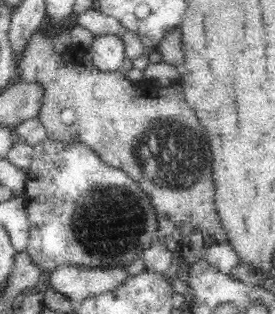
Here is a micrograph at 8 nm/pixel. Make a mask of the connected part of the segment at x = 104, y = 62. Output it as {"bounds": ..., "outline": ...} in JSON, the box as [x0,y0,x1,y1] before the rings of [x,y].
{"bounds":[89,34,125,72],"outline":[[[119,34],[94,36],[89,52],[91,62],[100,72],[116,72],[123,66],[125,46]]]}

